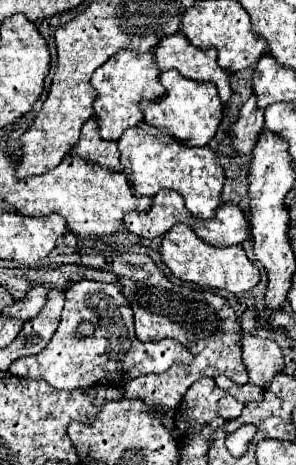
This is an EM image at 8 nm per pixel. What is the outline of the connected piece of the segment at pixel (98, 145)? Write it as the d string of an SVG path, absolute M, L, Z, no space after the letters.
M90 117L84 123L80 141L72 147L72 155L88 159L90 163L96 163L110 171L122 171L118 145L114 141L102 141L96 117Z

